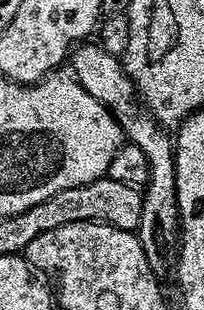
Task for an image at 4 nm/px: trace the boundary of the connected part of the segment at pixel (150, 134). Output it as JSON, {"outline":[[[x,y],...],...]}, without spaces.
{"outline":[[[85,40],[79,43],[70,55],[71,66],[70,74],[76,83],[90,92],[94,100],[111,110],[116,123],[124,131],[125,139],[131,145],[142,148],[146,160],[150,160],[150,180],[142,190],[142,216],[134,233],[142,244],[142,252],[149,268],[157,276],[164,276],[167,270],[169,273],[175,267],[176,258],[180,255],[180,213],[176,203],[176,152],[173,135],[142,104],[136,85],[124,69],[123,61],[117,55],[106,52],[99,41]]]}

